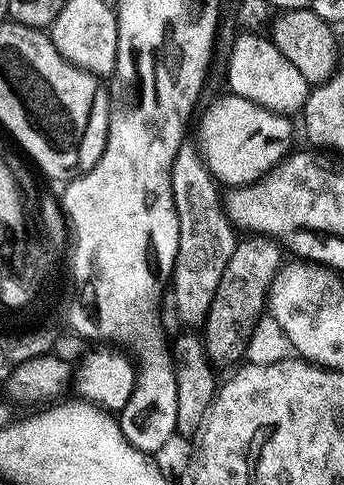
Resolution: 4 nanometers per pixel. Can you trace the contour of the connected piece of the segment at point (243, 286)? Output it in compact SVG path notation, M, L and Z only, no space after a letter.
M247 235L236 244L233 255L225 267L225 275L221 275L221 283L217 287L217 295L213 295L213 303L209 307L207 322L201 326L201 340L207 348L207 358L211 360L216 370L230 370L238 366L247 356L247 344L250 343L250 335L254 330L256 321L264 316L267 309L267 290L270 288L275 274L281 267L279 253L281 246L278 241L270 237Z

